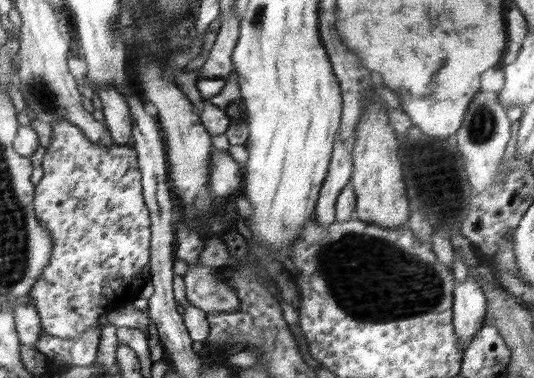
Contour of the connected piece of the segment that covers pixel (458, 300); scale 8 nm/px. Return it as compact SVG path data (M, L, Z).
M467 276L464 283L457 284L453 293L453 327L462 351L470 347L470 343L483 327L488 316L488 298L482 285Z

